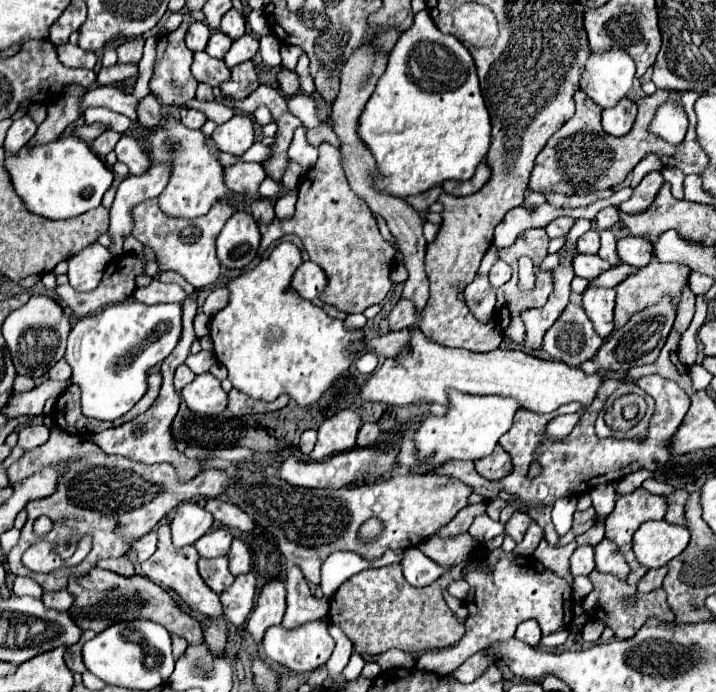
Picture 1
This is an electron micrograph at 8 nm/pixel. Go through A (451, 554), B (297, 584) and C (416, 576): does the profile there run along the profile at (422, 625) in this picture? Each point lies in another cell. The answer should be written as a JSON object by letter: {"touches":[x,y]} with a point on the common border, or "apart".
{"A":{"touches":[461,563]},"B":{"touches":[329,606]},"C":{"touches":[420,586]}}

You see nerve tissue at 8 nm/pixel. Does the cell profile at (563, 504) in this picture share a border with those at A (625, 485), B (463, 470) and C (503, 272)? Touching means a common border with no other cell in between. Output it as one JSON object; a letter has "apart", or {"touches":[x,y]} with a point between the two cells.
{"A":"apart","B":{"touches":[565,496]},"C":"apart"}

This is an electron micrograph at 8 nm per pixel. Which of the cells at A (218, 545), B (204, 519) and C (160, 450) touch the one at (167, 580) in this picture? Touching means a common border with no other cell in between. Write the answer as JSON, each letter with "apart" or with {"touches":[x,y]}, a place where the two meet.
{"A":{"touches":[197,551]},"B":{"touches":[171,539]},"C":"apart"}

